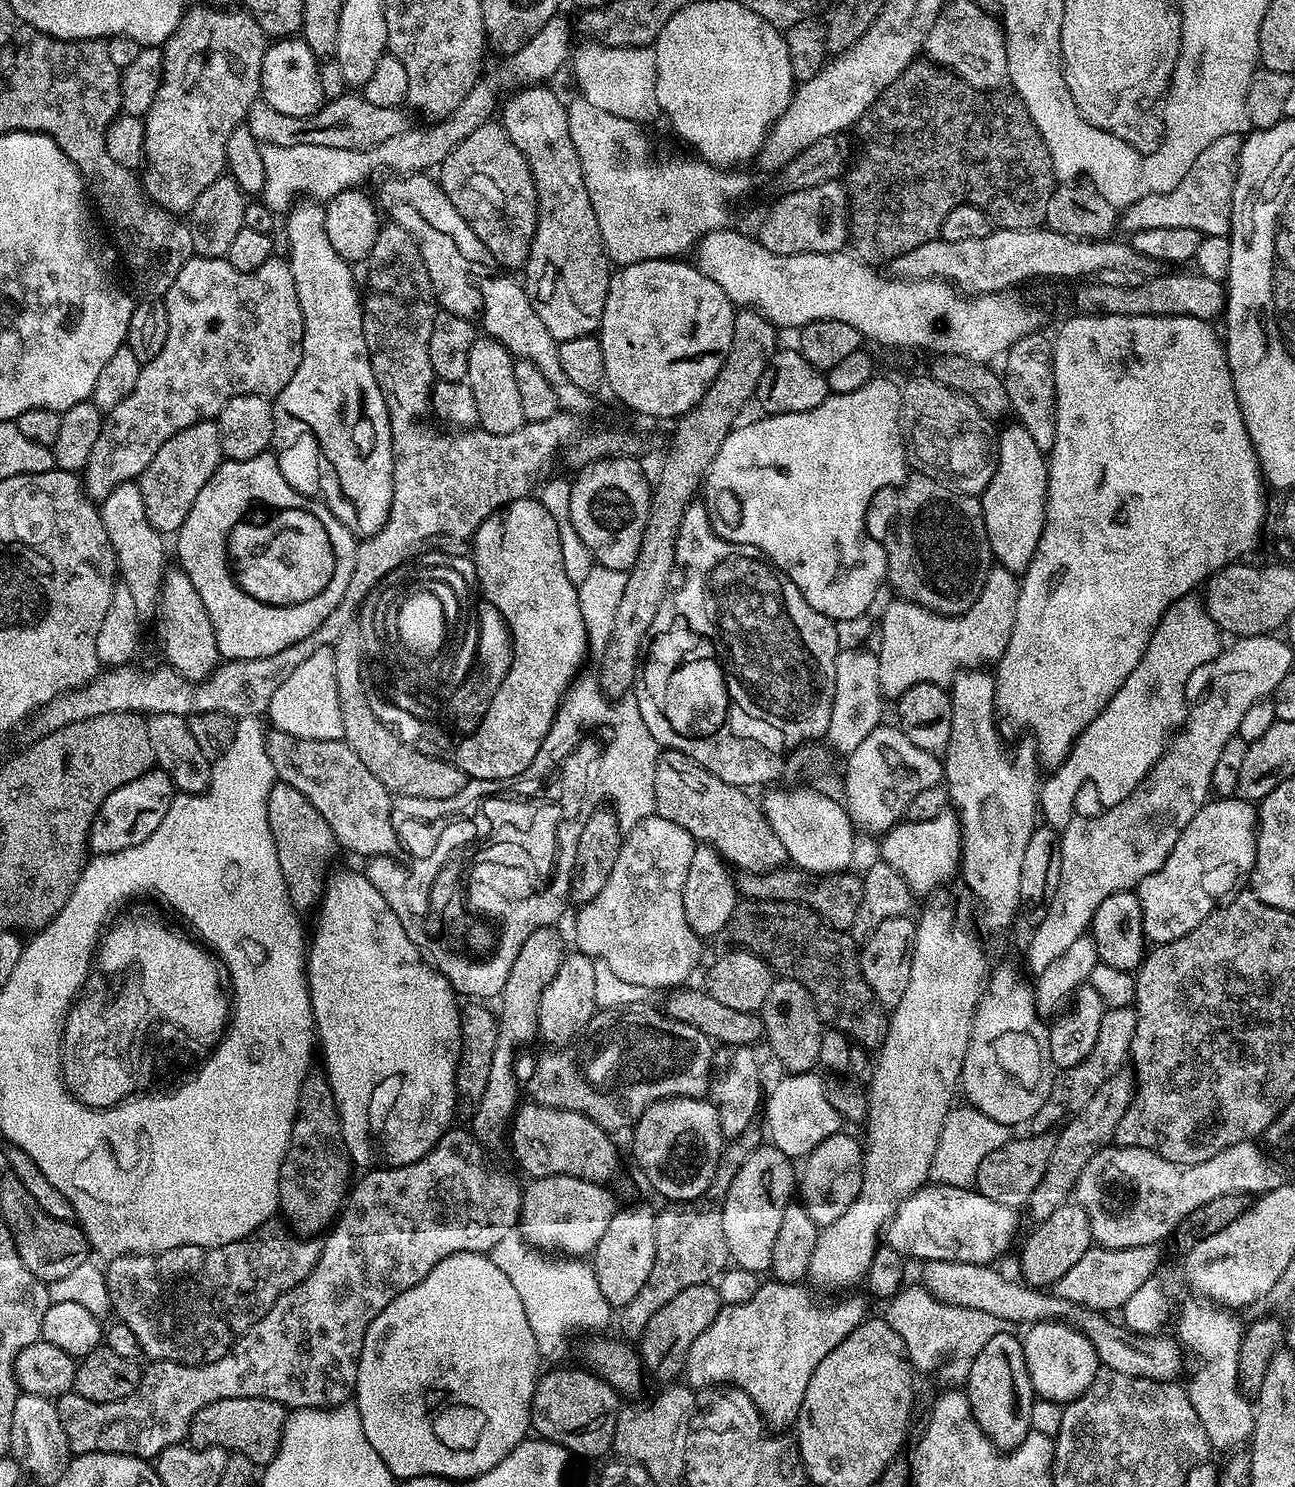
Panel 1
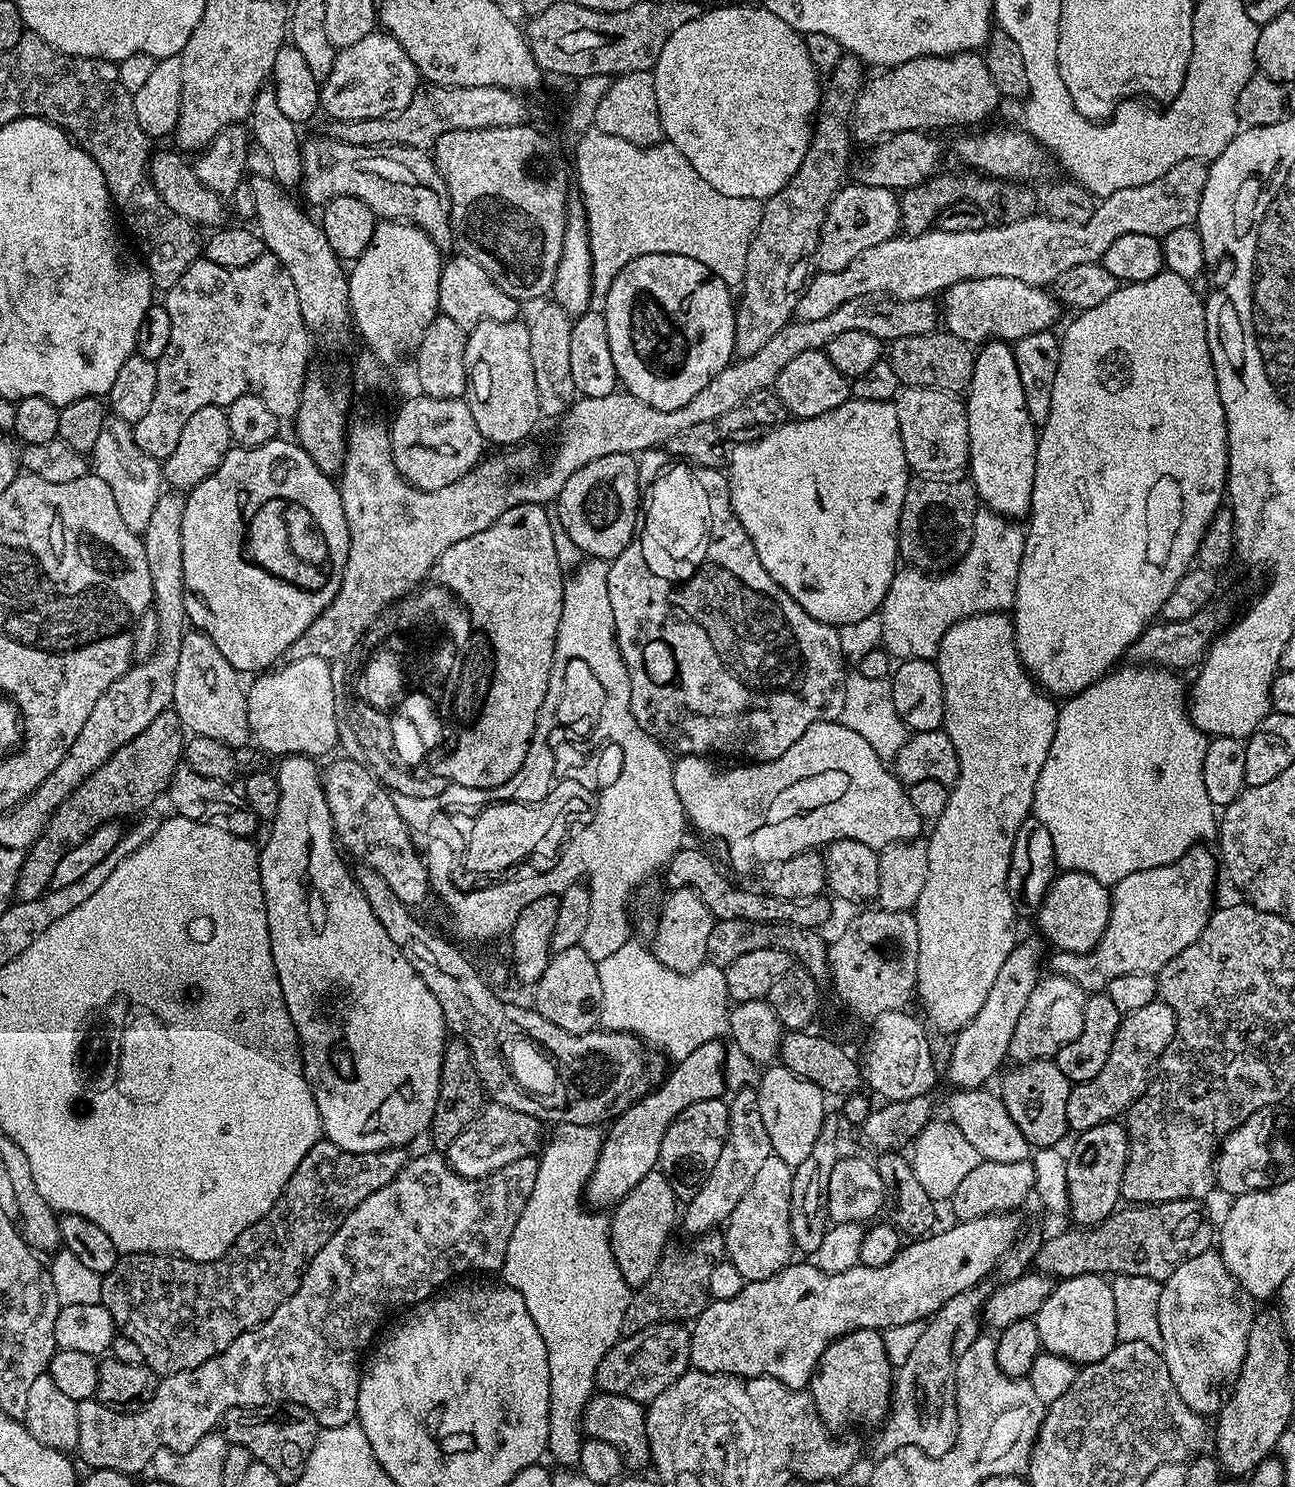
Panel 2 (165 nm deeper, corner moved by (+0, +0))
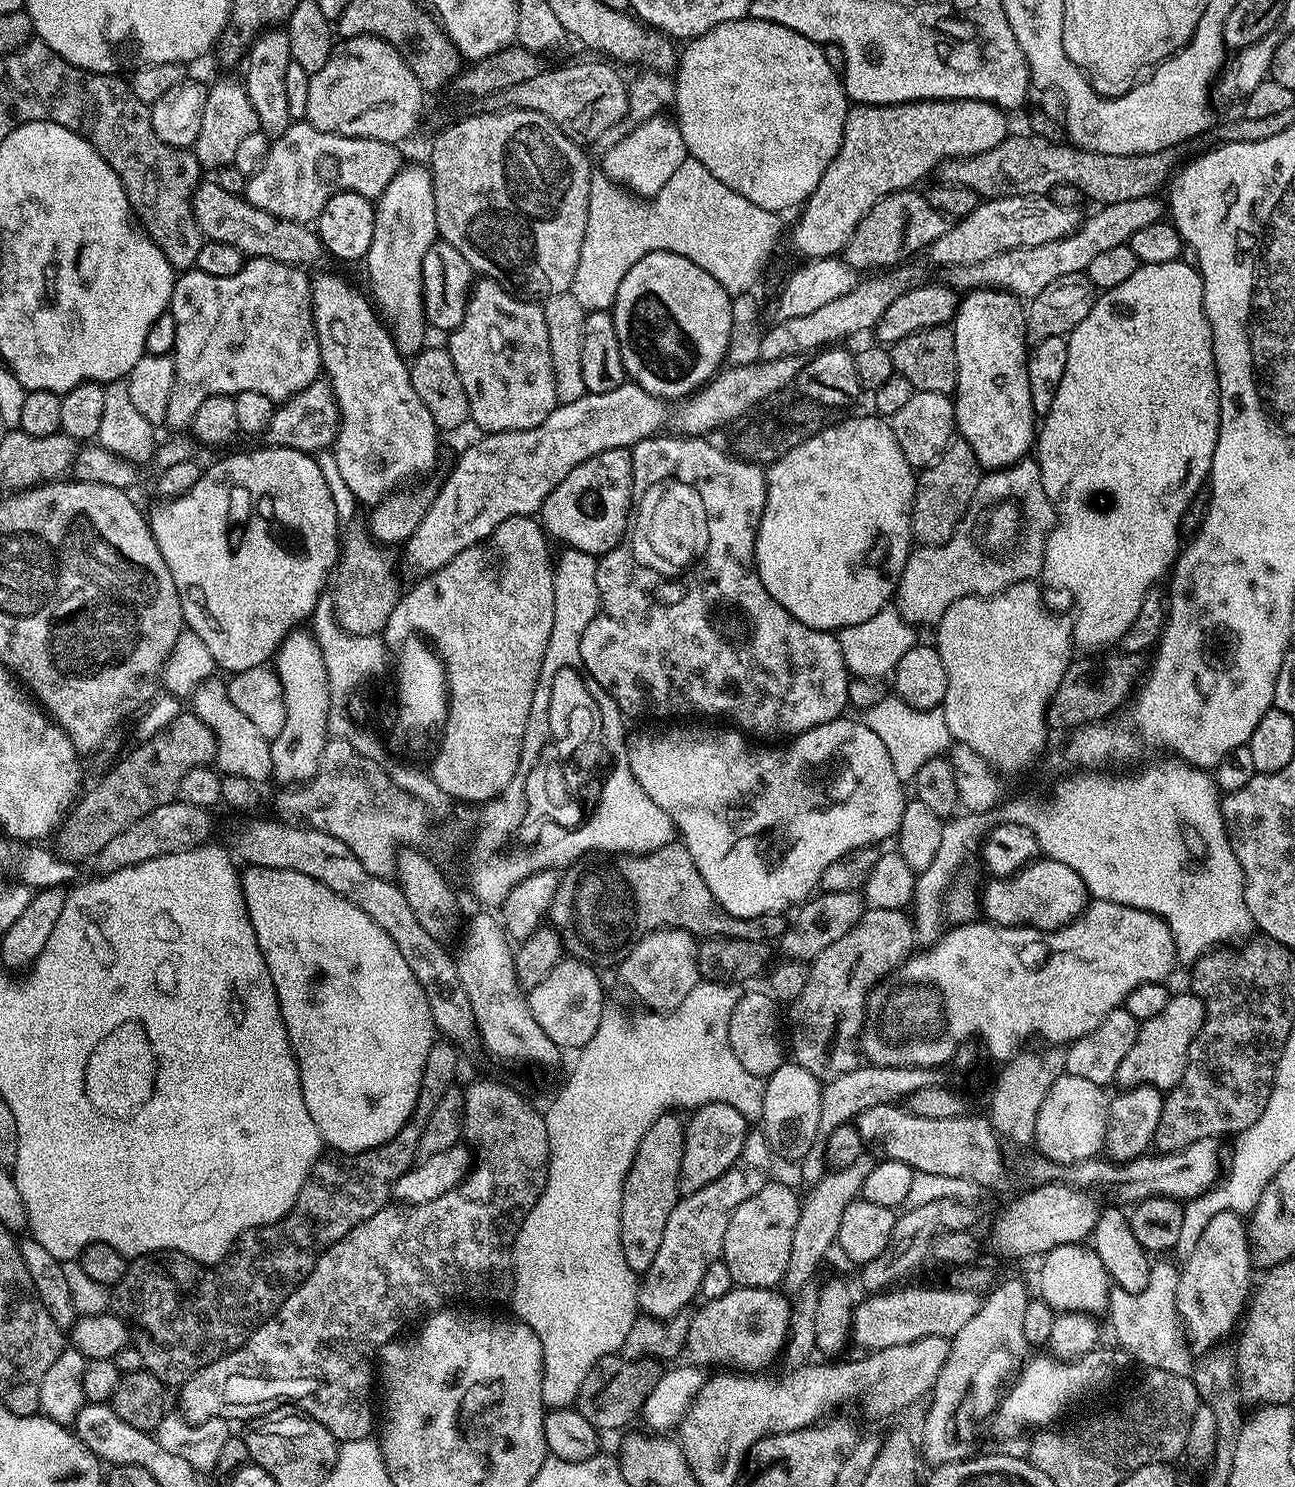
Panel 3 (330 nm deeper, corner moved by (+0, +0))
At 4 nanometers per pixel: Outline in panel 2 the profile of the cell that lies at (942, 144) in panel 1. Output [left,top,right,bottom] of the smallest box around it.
[899,174,1038,236]

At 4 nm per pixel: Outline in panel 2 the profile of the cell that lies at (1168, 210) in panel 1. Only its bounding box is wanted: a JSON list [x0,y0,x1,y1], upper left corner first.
[796,158,1208,320]

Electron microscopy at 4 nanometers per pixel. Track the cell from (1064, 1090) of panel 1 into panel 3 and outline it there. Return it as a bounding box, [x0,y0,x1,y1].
[1115,990,1204,1090]

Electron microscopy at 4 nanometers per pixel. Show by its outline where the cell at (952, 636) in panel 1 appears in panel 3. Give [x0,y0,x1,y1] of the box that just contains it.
[894,458,1056,626]

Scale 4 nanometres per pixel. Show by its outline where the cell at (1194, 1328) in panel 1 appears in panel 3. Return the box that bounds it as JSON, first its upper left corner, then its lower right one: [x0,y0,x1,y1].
[1176,1212,1254,1349]

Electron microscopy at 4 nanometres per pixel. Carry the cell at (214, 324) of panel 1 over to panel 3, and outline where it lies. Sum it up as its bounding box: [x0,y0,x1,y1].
[164,259,322,430]

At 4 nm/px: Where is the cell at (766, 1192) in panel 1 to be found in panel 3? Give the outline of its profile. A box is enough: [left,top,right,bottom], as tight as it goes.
[722,1182,801,1289]

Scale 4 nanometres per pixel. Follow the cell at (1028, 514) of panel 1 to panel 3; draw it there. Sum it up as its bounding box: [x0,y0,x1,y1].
[950,288,1038,470]

